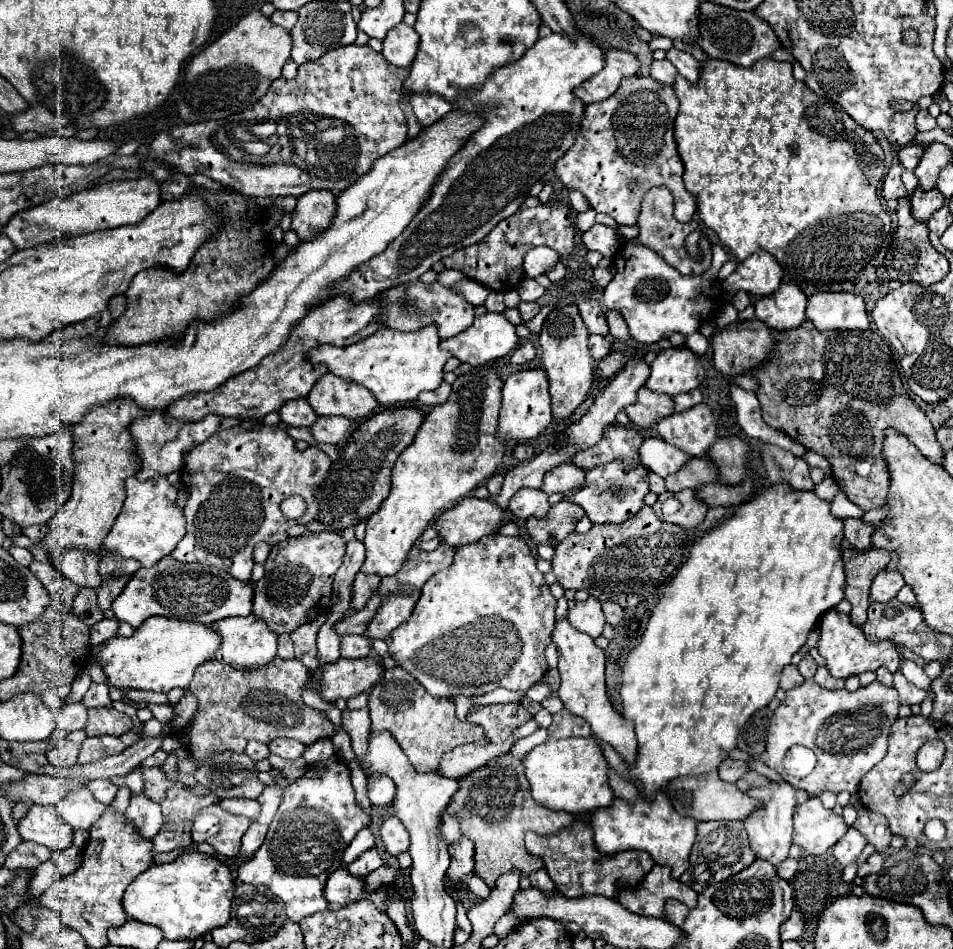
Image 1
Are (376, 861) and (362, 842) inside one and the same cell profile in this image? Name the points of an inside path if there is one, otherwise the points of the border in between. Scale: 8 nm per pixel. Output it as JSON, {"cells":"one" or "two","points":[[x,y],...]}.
{"cells":"two","points":[[345,865],[351,864],[362,852],[375,848]]}

